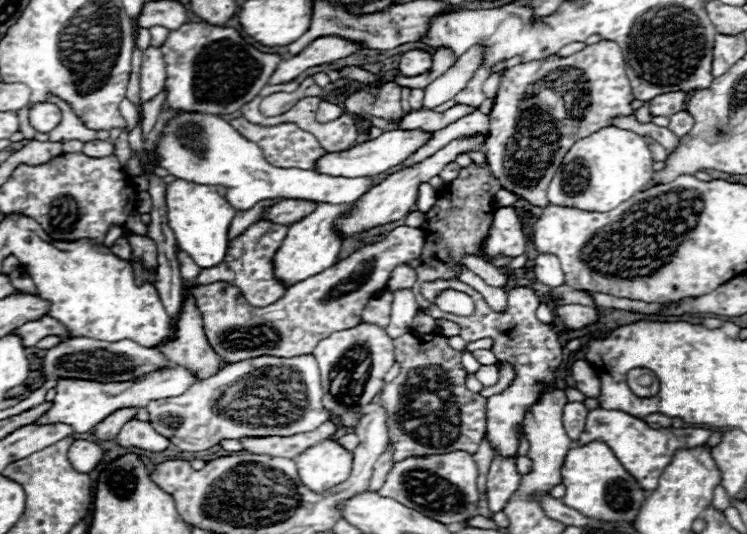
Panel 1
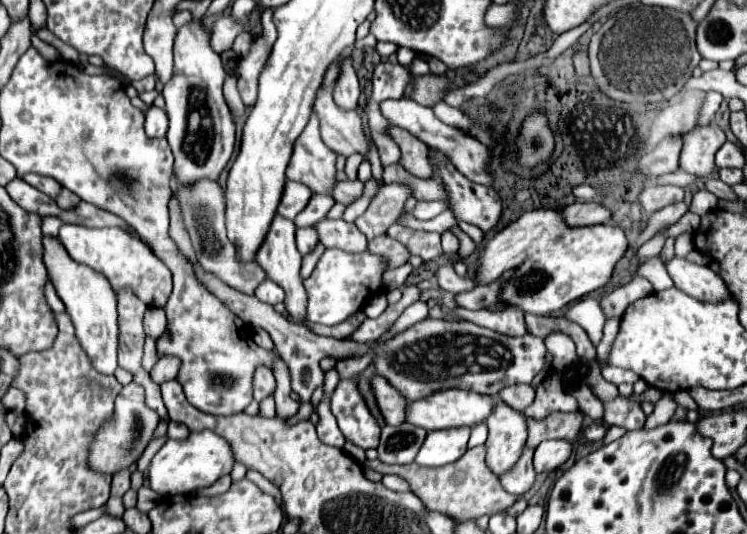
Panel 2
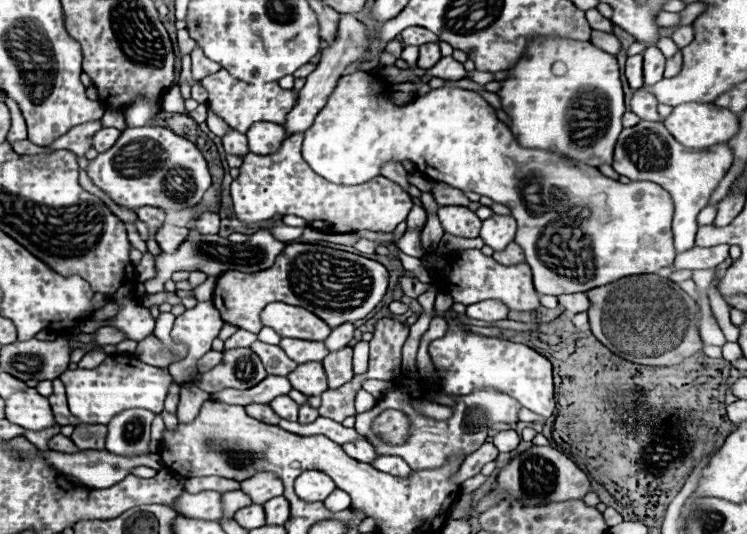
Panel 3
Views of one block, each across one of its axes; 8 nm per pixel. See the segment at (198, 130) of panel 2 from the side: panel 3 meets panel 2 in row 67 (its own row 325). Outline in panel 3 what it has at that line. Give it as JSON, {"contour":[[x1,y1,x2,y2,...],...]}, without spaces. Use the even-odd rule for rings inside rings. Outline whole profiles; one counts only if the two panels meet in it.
{"contour":[[198,302,194,308,176,318,172,340,188,348,188,358,198,360,210,350,212,340,218,336,222,326,224,320,220,320,220,312,216,312,214,304]]}

